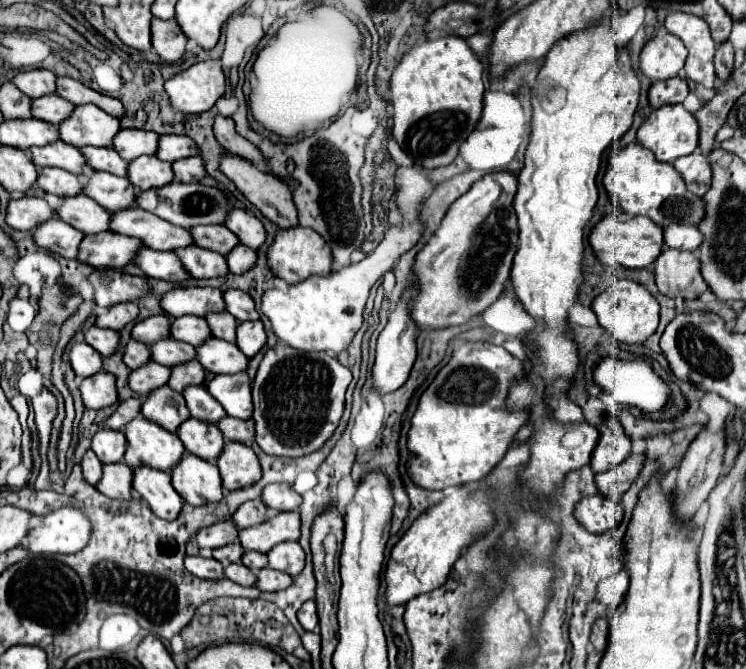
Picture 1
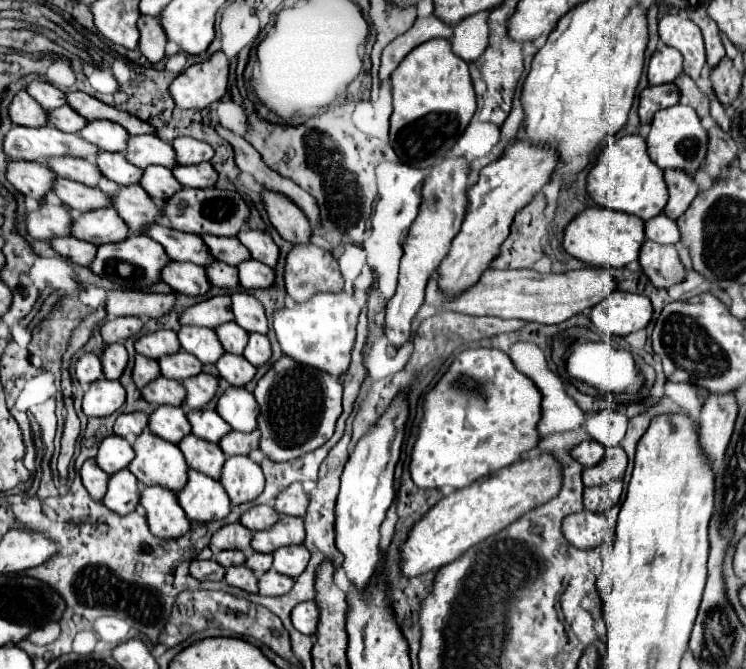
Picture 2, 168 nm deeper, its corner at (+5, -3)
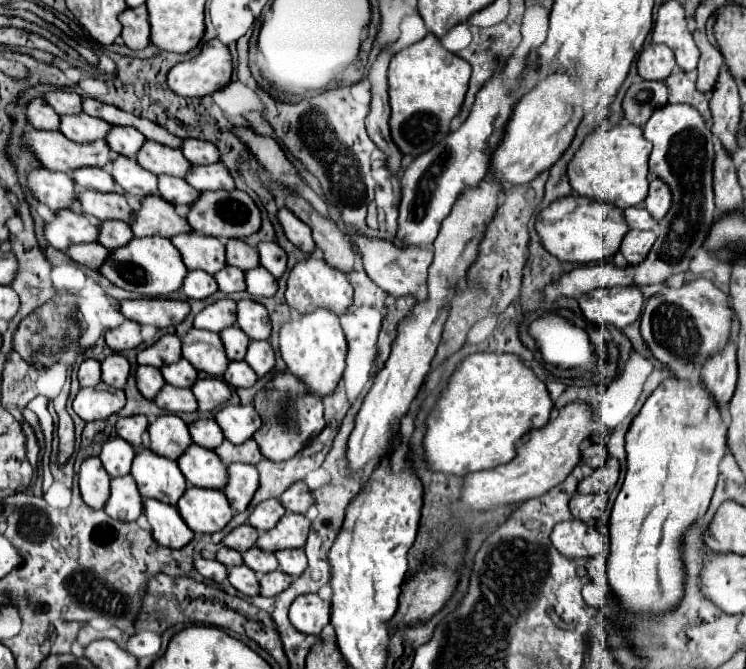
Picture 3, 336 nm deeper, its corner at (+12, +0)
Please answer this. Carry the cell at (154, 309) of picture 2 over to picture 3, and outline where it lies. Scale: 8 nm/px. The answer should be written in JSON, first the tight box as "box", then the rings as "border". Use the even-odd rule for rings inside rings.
{"box":[120,297,190,329],"border":[[[142,297],[120,301],[120,313],[140,325],[148,323],[158,329],[180,323],[190,311],[190,305],[180,299],[164,297]]]}

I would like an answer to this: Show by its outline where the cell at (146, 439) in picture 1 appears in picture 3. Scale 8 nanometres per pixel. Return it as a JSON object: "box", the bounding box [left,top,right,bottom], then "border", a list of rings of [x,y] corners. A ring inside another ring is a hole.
{"box":[132,445,186,505],"border":[[[144,445],[136,447],[132,477],[136,479],[142,497],[158,499],[168,505],[176,505],[186,491],[186,479],[178,469],[178,463]]]}

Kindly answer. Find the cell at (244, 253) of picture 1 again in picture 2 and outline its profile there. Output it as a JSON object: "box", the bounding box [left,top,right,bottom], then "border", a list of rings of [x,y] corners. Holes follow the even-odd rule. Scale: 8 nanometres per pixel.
{"box":[239,260,275,290],"border":[[[247,260],[241,262],[239,266],[239,278],[241,278],[241,286],[245,290],[255,290],[255,288],[269,288],[275,282],[275,272],[273,268],[265,266],[259,260]]]}

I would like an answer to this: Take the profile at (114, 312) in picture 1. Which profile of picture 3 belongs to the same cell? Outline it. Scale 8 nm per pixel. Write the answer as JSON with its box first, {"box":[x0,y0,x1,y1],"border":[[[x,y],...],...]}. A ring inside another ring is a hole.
{"box":[106,321,142,353],"border":[[[124,321],[122,325],[106,331],[106,345],[110,349],[114,349],[116,353],[138,347],[142,343],[142,335],[140,335],[140,323],[136,321]]]}

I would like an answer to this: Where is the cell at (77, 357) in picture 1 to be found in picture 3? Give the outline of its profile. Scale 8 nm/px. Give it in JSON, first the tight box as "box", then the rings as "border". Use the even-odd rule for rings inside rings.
{"box":[78,359,100,387],"border":[[[84,359],[78,369],[80,387],[92,387],[100,383],[100,363],[96,359]]]}

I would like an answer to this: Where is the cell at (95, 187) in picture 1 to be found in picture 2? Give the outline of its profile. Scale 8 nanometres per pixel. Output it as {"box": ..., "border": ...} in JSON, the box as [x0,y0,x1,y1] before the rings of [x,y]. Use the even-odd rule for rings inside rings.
{"box":[113,186,161,234],"border":[[[125,186],[113,196],[113,206],[117,214],[125,220],[131,234],[143,234],[143,228],[157,224],[161,208],[151,200],[141,186]]]}

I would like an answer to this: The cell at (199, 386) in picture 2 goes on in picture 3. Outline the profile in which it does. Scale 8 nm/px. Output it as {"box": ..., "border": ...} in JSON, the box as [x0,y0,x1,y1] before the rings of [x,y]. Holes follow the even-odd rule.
{"box":[192,377,230,413],"border":[[[206,377],[206,379],[198,379],[192,385],[192,393],[198,401],[198,411],[206,413],[230,397],[230,387],[218,377]]]}

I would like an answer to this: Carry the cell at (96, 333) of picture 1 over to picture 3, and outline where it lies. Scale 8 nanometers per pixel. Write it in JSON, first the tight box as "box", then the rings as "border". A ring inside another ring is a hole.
{"box":[102,353,130,389],"border":[[[112,353],[102,361],[102,381],[112,387],[124,389],[128,373],[130,373],[130,365],[126,357],[122,357],[120,353]]]}

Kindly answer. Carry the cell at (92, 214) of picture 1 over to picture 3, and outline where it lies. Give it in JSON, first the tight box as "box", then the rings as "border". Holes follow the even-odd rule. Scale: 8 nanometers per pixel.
{"box":[98,221,132,249],"border":[[[102,221],[98,225],[98,243],[102,243],[106,249],[122,247],[132,239],[132,231],[128,223],[124,221]]]}

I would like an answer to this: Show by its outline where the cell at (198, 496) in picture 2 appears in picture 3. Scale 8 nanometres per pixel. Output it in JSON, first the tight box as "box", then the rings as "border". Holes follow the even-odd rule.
{"box":[178,485,234,535],"border":[[[188,485],[186,493],[180,497],[178,511],[186,525],[202,535],[224,529],[234,513],[222,491],[192,485]]]}

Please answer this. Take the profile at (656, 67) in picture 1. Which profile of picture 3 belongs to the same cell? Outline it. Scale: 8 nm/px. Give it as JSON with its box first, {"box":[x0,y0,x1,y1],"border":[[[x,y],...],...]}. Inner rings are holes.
{"box":[638,45,676,81],"border":[[[650,45],[638,57],[638,73],[642,79],[662,81],[670,75],[674,65],[676,65],[674,53],[664,45]]]}

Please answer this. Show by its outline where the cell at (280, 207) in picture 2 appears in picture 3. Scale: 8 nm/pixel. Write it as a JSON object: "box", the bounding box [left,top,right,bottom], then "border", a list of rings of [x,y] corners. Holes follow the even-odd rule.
{"box":[278,207,314,253],"border":[[[280,207],[278,209],[278,223],[284,229],[284,235],[302,251],[312,253],[314,251],[314,239],[312,239],[312,231],[306,227],[306,223],[302,223],[290,209]]]}

